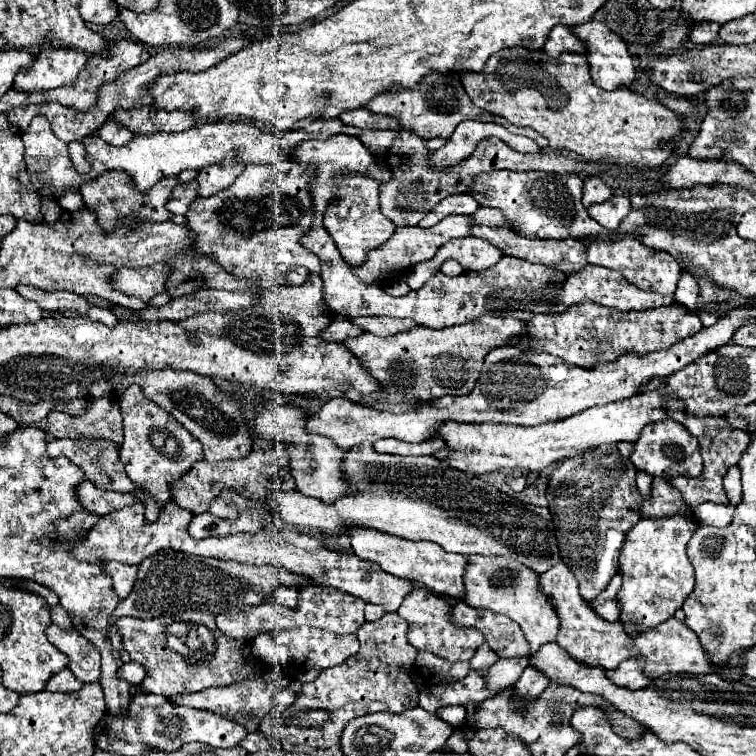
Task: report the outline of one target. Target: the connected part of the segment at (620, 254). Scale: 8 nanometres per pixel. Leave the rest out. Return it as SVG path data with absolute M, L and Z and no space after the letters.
M620 239L620 243L594 241L588 247L588 263L600 265L606 269L616 269L638 289L652 291L658 295L674 295L676 283L682 271L676 259L672 259L672 255L668 255L666 251L654 251L652 247L642 245L638 239Z

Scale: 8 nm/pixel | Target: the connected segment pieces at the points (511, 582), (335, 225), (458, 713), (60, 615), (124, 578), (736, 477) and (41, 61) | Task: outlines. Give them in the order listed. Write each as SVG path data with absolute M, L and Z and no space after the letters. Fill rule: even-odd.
M474 555L474 557L468 557L468 571L464 573L464 585L468 591L468 599L464 601L468 605L478 609L490 609L492 613L498 613L498 615L506 615L520 625L522 633L530 643L530 653L538 651L540 645L554 641L554 637L558 635L560 617L552 607L552 599L548 599L548 595L542 593L540 575L528 569L526 565L508 567L504 557Z
M342 175L338 177L338 183L340 183L338 201L328 207L324 215L324 227L334 239L344 261L350 263L352 267L360 267L366 263L368 253L372 249L382 247L390 239L396 225L380 213L378 183L374 179L370 179L368 175Z
M456 705L456 707L444 707L436 713L440 719L444 719L446 723L450 723L452 727L460 727L464 723L464 717L466 717L466 709Z
M61 605L52 607L50 616L52 623L58 625L61 628L67 629L73 625L71 617Z
M118 561L106 563L104 565L106 575L114 581L114 591L120 599L128 597L128 593L132 591L134 583L136 583L136 573L138 573L138 565L124 565Z
M733 466L727 471L723 479L723 485L730 505L738 505L742 499L742 485L740 470L737 466Z
M44 47L38 53L36 63L26 73L16 75L14 89L24 93L40 93L72 85L86 61L88 57L84 53L62 47Z

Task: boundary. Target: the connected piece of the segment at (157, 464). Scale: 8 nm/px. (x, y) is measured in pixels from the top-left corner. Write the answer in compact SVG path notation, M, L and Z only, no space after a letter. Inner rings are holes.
M130 385L122 393L120 409L124 417L124 443L120 449L120 459L126 473L136 489L146 491L160 507L164 507L168 503L168 483L172 483L176 475L188 471L196 459L204 457L200 441L176 423L166 409L148 401L138 385ZM168 441L172 441L172 445L168 445Z

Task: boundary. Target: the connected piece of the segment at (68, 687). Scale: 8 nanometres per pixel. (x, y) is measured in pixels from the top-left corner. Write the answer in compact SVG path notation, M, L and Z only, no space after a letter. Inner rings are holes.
M70 669L58 671L46 683L46 691L52 691L52 693L72 693L72 691L78 691L80 687L82 683L72 675Z

